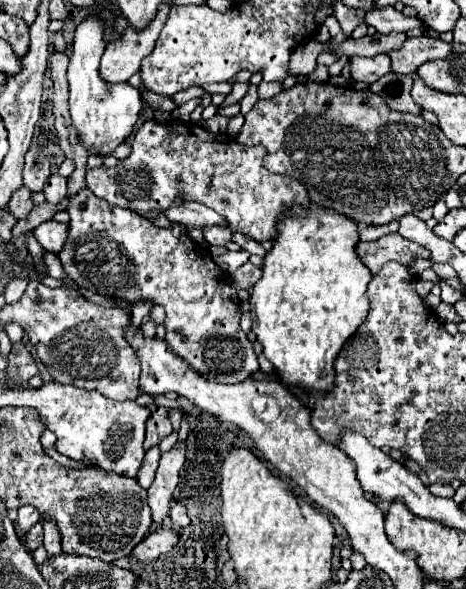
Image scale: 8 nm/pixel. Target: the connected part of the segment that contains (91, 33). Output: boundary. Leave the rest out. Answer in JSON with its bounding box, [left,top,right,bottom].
[69,16,141,154]

